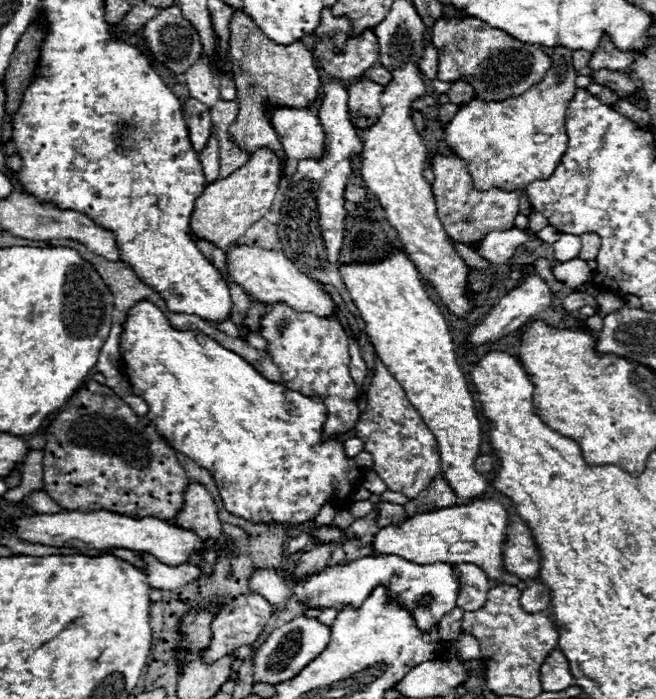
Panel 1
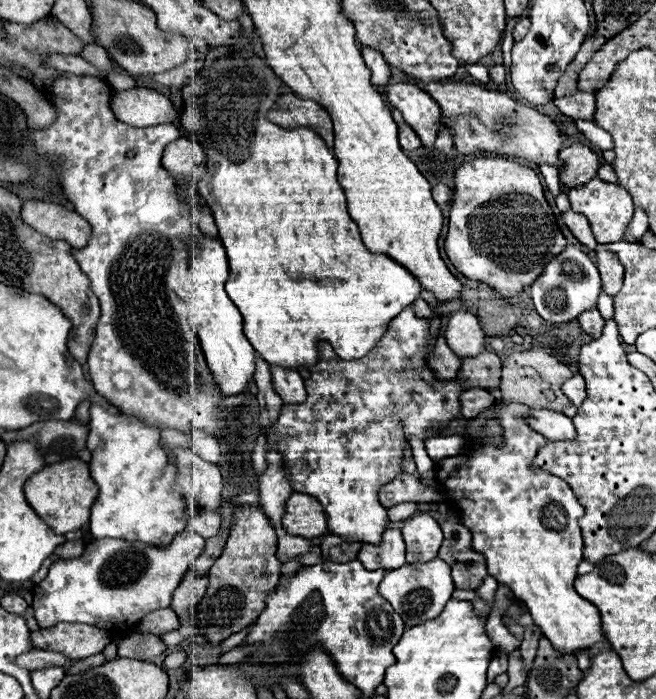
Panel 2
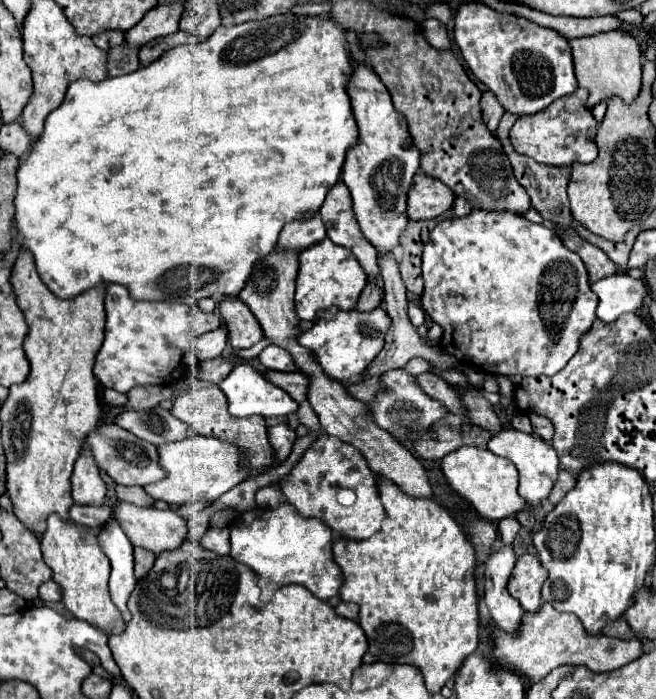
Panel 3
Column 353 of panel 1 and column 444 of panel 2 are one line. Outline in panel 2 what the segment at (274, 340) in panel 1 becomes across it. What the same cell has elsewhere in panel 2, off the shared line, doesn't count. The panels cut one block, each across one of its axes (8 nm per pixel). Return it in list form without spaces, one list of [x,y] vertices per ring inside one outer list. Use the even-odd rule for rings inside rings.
[[[406,306],[390,322],[382,340],[364,358],[350,362],[342,360],[334,354],[328,342],[318,342],[320,360],[310,368],[310,378],[306,380],[306,402],[284,404],[278,420],[272,424],[268,440],[278,446],[278,452],[282,454],[290,486],[294,492],[310,494],[322,504],[328,532],[342,534],[344,538],[358,538],[360,542],[378,542],[388,524],[388,514],[378,500],[378,492],[402,472],[402,462],[406,458],[404,446],[410,446],[410,438],[422,442],[428,440],[434,434],[434,428],[446,428],[458,418],[462,410],[460,396],[466,388],[460,384],[460,378],[440,380],[430,368],[430,356],[436,348],[430,338],[430,320],[418,318],[414,306]]]

